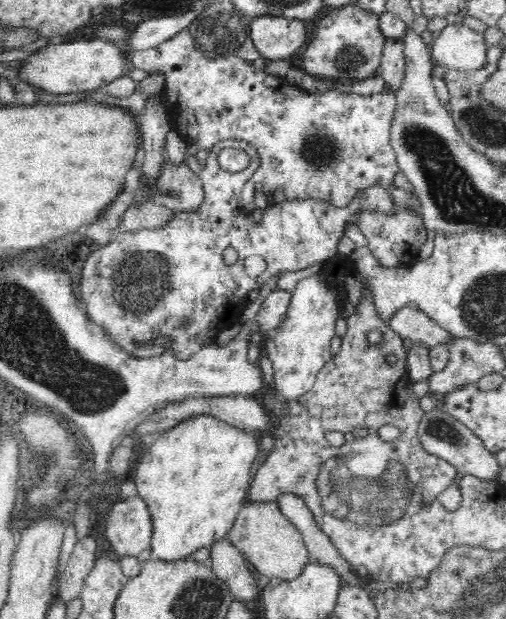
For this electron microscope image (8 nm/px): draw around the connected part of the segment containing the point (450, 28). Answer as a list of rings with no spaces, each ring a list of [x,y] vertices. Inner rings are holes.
[[[463,23],[445,26],[430,47],[432,63],[444,69],[471,71],[485,68],[488,50],[484,34]]]

